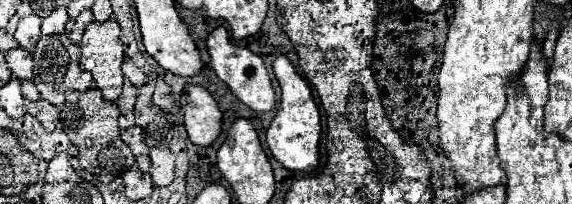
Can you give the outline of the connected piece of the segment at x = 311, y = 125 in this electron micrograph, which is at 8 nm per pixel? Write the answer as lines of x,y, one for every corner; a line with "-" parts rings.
285,54
275,58
273,72
275,72
275,78
281,86
281,102
275,112
275,118
271,120
271,124
267,128
267,146
273,154
273,158
279,164
283,164
285,168
311,172
319,164
319,136
321,136
319,110
313,100
311,88
295,72
293,64
289,62
289,58

